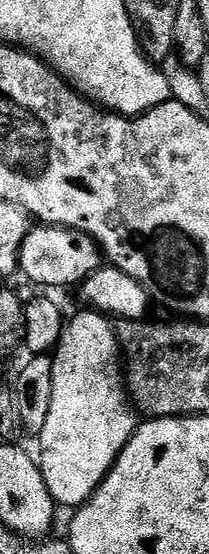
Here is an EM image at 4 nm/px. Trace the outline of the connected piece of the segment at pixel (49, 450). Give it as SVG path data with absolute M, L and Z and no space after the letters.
M93 319L70 327L68 324L51 355L50 408L47 422L39 432L41 452L35 455L35 462L54 504L62 503L68 509L87 503L97 492L97 486L105 480L135 430L134 412L127 402L119 362L118 340L116 343L105 335L97 335L100 331L100 325Z

